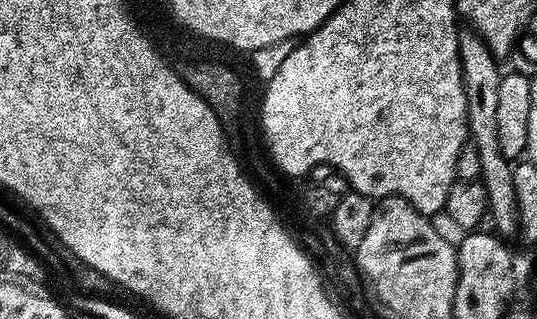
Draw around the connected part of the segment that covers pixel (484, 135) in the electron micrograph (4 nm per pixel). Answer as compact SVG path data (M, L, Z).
M472 31L462 32L459 37L459 59L463 87L467 95L467 123L469 124L468 140L479 151L482 169L479 180L485 185L489 200L488 220L493 220L492 228L502 238L517 237L521 224L519 223L519 199L515 199L515 179L513 178L514 162L503 155L497 130L497 100L499 99L499 83L503 76L502 70L497 70L498 58L485 46L485 40Z

